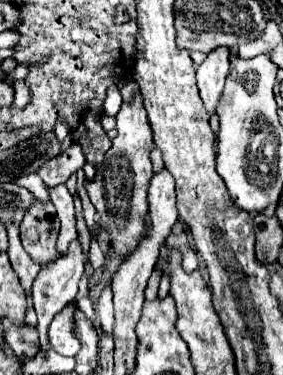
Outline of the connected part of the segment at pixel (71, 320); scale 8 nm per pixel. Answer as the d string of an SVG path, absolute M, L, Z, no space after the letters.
M69 303L63 311L55 315L49 327L51 349L65 357L75 357L81 349L79 339L75 337L75 305Z

